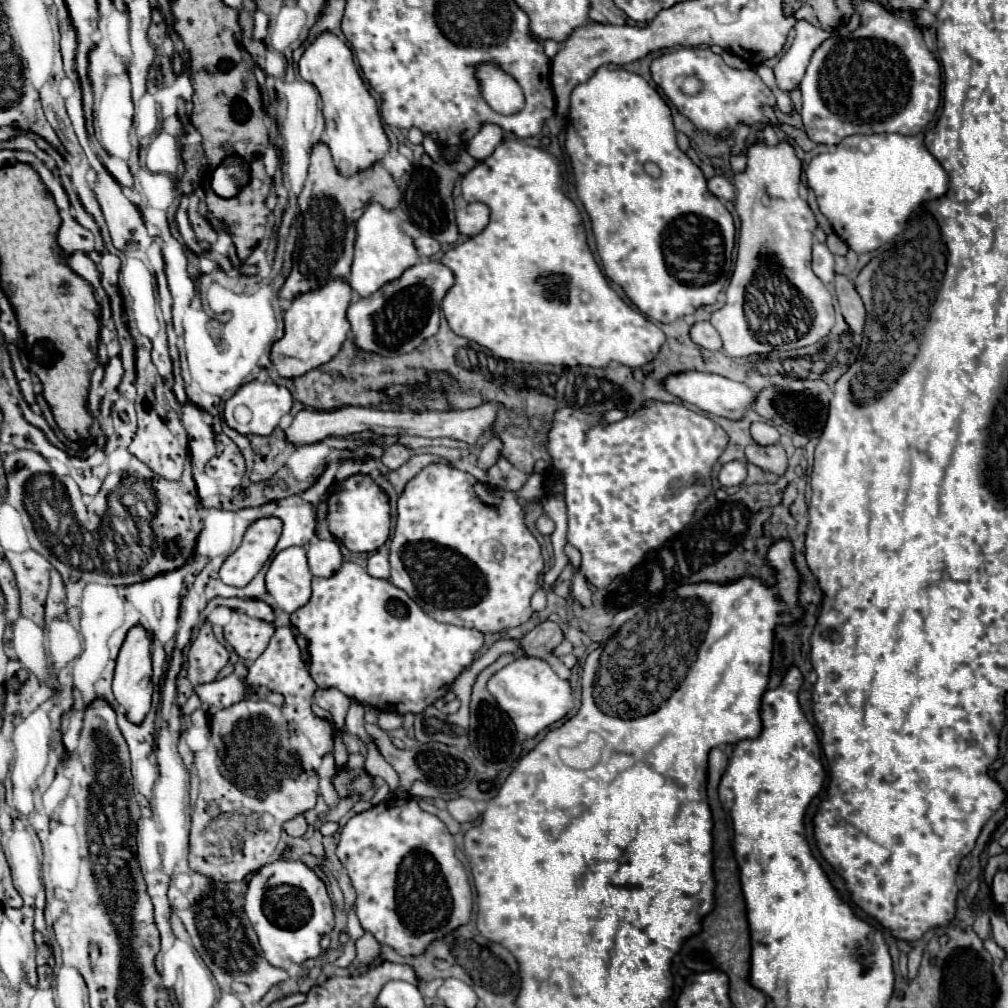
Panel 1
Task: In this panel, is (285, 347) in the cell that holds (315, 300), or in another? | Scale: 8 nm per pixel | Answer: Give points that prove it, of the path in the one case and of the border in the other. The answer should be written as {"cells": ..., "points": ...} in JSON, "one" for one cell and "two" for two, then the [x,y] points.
{"cells":"one","points":[[300,316]]}

